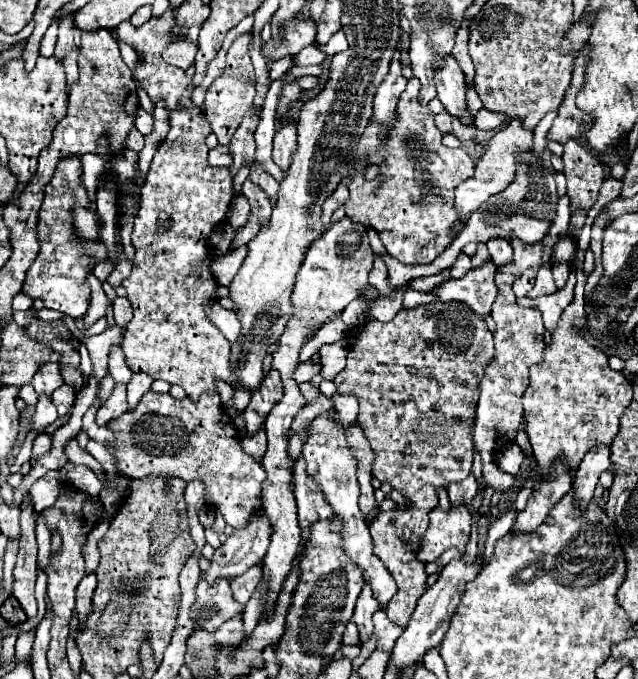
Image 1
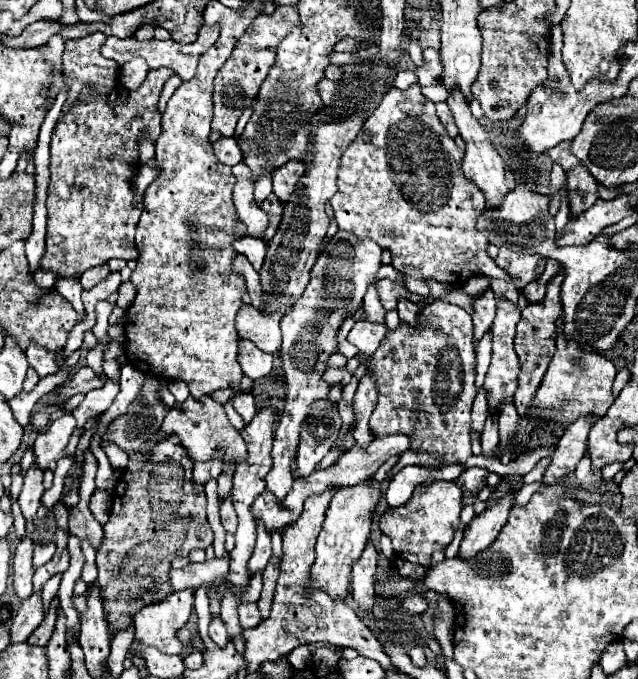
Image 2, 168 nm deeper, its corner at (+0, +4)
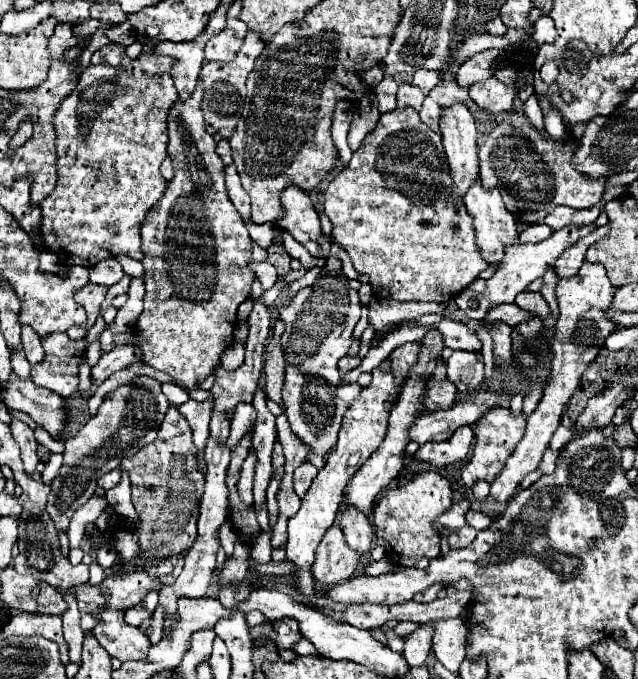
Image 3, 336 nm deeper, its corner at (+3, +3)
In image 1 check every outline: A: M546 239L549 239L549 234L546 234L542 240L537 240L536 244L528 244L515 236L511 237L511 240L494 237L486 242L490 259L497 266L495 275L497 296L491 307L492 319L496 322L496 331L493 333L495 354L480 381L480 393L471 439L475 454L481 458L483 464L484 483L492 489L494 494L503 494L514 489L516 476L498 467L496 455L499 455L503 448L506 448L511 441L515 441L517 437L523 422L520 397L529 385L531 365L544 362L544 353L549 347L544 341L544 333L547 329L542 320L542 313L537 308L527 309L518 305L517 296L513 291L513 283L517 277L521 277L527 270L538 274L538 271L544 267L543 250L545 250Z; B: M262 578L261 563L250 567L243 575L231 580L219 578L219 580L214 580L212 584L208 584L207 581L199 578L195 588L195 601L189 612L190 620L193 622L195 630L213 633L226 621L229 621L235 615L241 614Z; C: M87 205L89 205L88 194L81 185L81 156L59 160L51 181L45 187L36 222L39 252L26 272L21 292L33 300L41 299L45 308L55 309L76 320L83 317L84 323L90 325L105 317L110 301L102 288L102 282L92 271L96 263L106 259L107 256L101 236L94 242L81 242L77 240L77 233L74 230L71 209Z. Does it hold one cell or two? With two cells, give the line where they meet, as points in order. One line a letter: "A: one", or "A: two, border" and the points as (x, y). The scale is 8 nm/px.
A: two, border (509, 240), (512, 259), (506, 264), (497, 266)
B: two, border (230, 580), (230, 590), (233, 598), (243, 607)
C: two, border (91, 271), (86, 274), (86, 284), (90, 289), (90, 300), (83, 316)

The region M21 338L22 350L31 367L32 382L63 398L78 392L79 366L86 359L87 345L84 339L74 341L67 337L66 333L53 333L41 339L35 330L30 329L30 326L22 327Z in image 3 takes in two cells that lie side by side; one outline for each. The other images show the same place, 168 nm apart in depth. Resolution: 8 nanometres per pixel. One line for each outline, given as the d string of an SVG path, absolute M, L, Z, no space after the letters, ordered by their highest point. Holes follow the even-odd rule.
M30 326L22 327L21 338L22 350L24 350L30 367L40 365L40 362L45 359L45 349L42 346L42 339L38 337L35 330L30 329Z
M53 333L43 337L45 359L31 367L31 381L68 398L78 392L79 366L86 359L84 339L71 340L66 333Z

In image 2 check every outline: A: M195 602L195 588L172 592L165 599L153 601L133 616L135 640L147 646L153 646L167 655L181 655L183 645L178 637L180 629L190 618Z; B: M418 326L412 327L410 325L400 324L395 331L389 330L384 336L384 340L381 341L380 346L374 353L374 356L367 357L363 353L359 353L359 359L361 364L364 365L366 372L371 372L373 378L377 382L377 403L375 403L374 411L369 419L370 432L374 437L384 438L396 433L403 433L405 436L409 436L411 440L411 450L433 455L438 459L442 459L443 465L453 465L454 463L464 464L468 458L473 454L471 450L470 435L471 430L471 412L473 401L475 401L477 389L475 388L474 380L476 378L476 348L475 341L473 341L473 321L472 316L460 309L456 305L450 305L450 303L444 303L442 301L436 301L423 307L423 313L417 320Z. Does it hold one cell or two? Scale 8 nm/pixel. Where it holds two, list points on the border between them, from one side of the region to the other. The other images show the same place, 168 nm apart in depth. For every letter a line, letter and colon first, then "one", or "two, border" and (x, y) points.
A: one
B: one

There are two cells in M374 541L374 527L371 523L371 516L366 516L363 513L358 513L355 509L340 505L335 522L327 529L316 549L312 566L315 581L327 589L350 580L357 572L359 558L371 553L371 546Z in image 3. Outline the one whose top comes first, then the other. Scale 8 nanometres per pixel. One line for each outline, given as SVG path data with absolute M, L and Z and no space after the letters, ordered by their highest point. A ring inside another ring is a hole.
M340 505L334 523L341 527L349 548L353 553L357 553L359 558L371 553L371 546L375 541L371 516Z
M333 523L316 549L312 566L315 581L327 589L350 580L357 572L359 557L349 548L341 527Z

